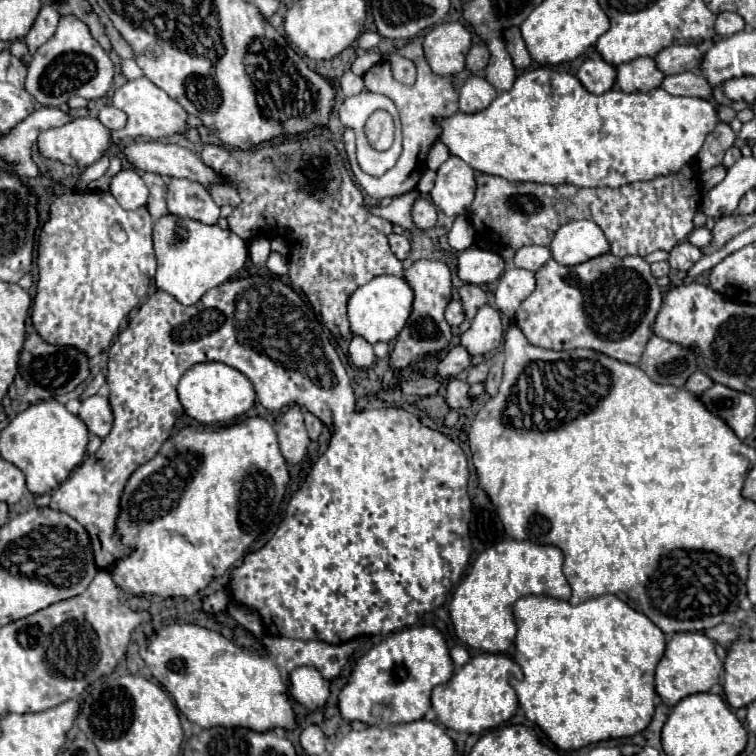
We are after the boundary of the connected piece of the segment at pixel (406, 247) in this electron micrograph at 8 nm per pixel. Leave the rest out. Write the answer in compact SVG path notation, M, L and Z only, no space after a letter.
M392 234L390 236L390 246L392 246L392 252L396 254L398 260L408 260L410 256L410 240L406 236L398 236L398 234Z

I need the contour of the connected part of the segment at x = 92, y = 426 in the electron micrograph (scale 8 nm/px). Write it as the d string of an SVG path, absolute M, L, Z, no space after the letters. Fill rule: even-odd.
M90 396L82 402L82 408L80 408L80 414L78 414L88 430L100 438L106 438L110 428L112 428L112 422L114 422L114 416L112 416L112 408L108 404L108 398L104 396Z

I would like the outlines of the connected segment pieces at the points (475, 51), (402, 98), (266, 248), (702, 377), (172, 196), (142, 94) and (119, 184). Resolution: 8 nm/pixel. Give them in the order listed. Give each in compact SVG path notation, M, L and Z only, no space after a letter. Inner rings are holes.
M474 44L466 54L466 68L470 72L474 72L474 74L482 72L486 68L486 64L488 64L488 58L490 58L488 48L484 44Z
M422 38L418 40L412 40L408 46L400 48L398 54L402 54L404 58L410 58L414 60L416 68L418 68L418 78L414 82L414 86L404 86L400 82L396 82L392 78L392 70L390 70L390 64L388 62L378 62L374 64L366 74L364 74L364 84L366 84L366 90L370 92L378 92L378 94L384 94L388 96L390 100L394 100L398 112L400 112L400 122L402 122L402 130L404 130L404 150L398 158L398 162L380 178L374 178L374 176L366 176L358 162L356 162L356 146L354 146L354 132L350 128L344 130L344 144L346 144L346 154L348 154L348 160L350 160L350 166L352 166L352 172L360 184L360 188L372 196L372 198L394 198L394 196L402 196L410 190L416 188L424 168L426 168L426 154L428 150L432 148L432 144L436 142L436 138L440 138L442 134L442 128L440 128L440 120L444 118L450 118L458 112L458 94L450 82L450 76L438 76L430 70L426 58L424 58L424 52L422 52Z
M254 238L250 242L248 250L250 250L250 260L256 266L262 266L262 264L266 264L268 254L270 254L270 240L266 240L266 238Z
M694 372L686 382L686 390L694 392L694 394L702 394L710 386L714 386L714 380L710 376L706 376L704 372Z
M172 178L168 186L168 212L202 224L216 224L220 218L220 208L214 204L208 190L184 178Z
M146 76L138 80L128 80L124 86L120 86L112 96L112 104L128 114L128 124L122 130L112 132L114 142L122 138L136 138L136 136L158 140L158 138L174 136L174 134L184 134L188 130L188 122L186 122L188 112L164 90L160 90L154 82L150 82Z
M122 170L110 182L110 194L118 200L124 210L136 210L146 206L148 186L136 170Z

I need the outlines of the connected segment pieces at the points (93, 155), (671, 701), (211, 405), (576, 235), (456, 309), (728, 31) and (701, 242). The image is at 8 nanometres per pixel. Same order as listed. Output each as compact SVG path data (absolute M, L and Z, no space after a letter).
M74 118L72 122L44 130L36 144L44 158L58 160L70 166L90 166L100 160L110 142L110 132L98 118Z
M678 632L666 646L664 658L656 668L656 692L664 704L674 706L682 698L708 692L722 674L722 660L716 654L716 642L702 632Z
M204 362L192 366L178 384L178 396L186 414L204 425L228 425L236 416L248 412L256 402L254 384L236 368L220 362Z
M576 220L558 228L552 244L552 258L564 266L576 266L610 252L610 244L592 220Z
M452 300L446 308L446 322L450 326L460 326L464 322L464 310L462 310L462 304L458 300Z
M722 12L722 14L718 14L718 18L716 18L714 30L716 30L716 34L720 34L722 38L728 38L728 36L744 30L744 26L746 26L746 22L744 22L744 18L742 18L740 14Z
M694 228L694 232L688 236L688 242L698 248L704 248L710 240L712 240L712 232L708 228Z

